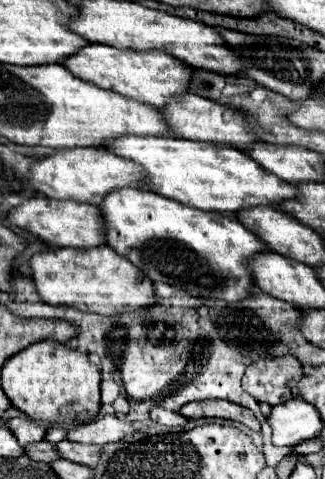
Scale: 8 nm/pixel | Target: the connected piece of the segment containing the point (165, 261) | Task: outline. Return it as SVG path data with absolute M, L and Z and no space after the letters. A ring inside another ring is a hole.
M146 188L114 190L108 196L104 196L98 208L104 224L106 244L122 258L128 258L130 252L134 250L134 266L146 272L150 280L182 286L194 296L222 298L228 302L242 300L250 294L252 278L250 278L250 272L246 270L246 258L252 256L254 252L266 250L266 246L250 230L246 230L236 218L220 212L196 210L196 208L178 204L176 200L162 198L154 192L148 192Z

